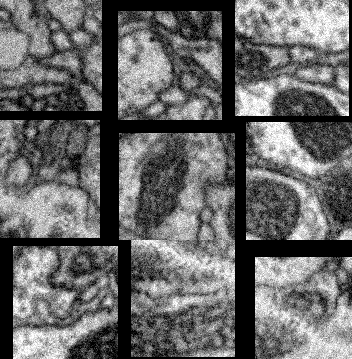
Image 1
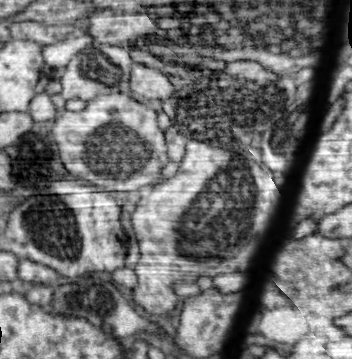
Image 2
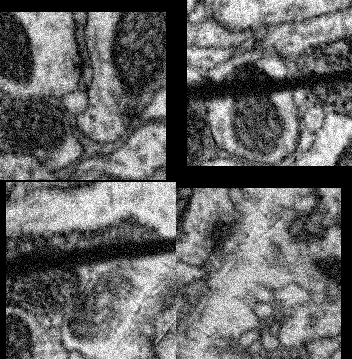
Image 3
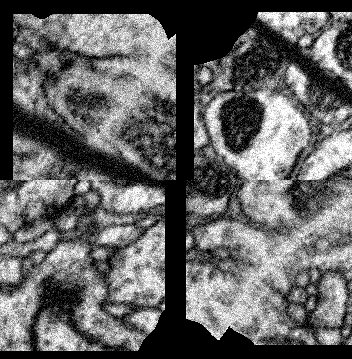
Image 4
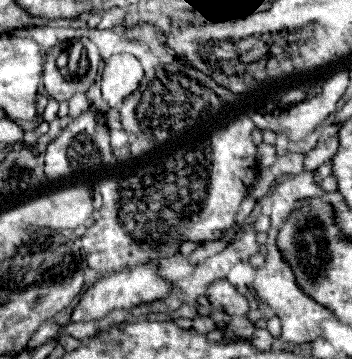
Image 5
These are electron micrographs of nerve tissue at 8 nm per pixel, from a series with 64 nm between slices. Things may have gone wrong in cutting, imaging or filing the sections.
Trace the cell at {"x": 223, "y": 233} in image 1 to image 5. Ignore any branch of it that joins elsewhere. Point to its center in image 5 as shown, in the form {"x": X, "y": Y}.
{"x": 83, "y": 158}

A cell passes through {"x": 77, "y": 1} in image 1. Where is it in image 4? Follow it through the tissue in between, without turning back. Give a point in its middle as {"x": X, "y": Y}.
{"x": 333, "y": 298}

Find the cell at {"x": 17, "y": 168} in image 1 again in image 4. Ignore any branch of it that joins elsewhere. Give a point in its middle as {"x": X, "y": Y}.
{"x": 117, "y": 237}

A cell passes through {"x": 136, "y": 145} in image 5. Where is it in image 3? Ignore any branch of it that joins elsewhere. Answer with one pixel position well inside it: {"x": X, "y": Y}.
{"x": 313, "y": 120}

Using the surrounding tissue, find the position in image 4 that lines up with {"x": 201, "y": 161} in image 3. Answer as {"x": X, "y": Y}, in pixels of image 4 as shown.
{"x": 264, "y": 85}

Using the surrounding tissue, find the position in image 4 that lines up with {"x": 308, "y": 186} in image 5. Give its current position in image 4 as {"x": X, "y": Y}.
{"x": 96, "y": 253}

